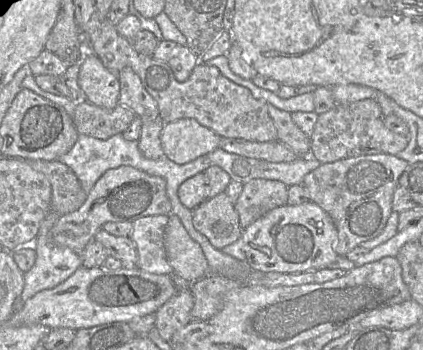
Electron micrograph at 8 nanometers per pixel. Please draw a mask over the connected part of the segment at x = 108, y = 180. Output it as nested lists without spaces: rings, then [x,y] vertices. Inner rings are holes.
[[[123,165],[107,170],[95,183],[78,210],[59,217],[51,229],[51,238],[57,246],[68,247],[82,255],[87,244],[105,223],[134,222],[146,216],[170,215],[171,209],[164,178]]]

